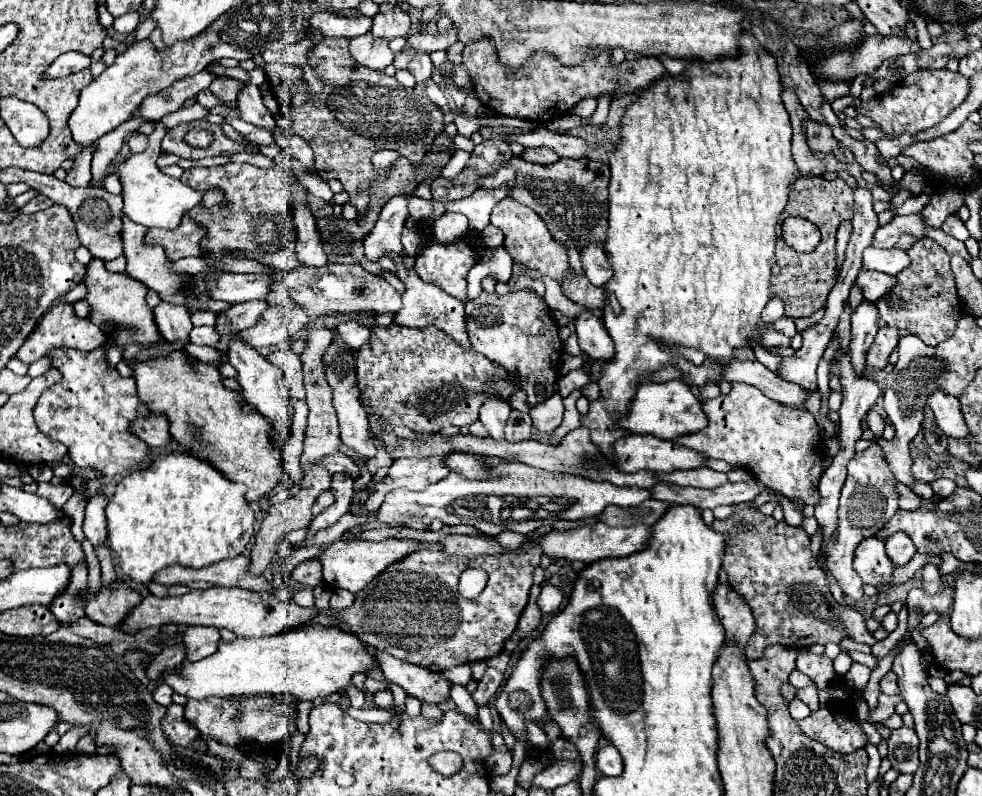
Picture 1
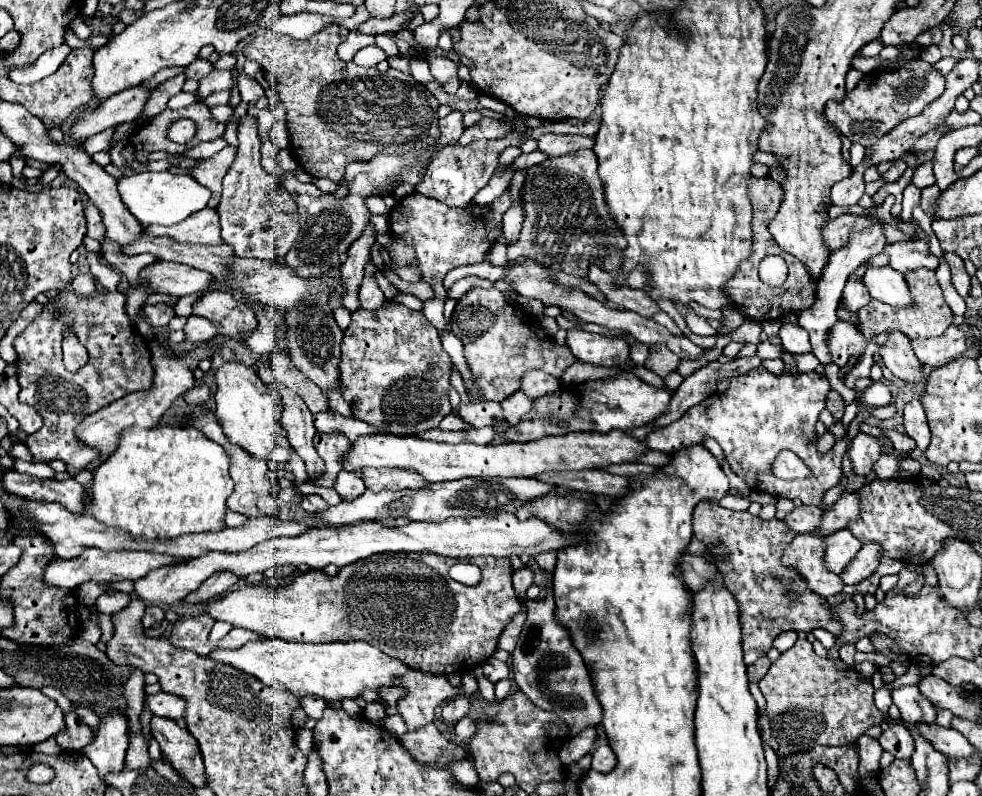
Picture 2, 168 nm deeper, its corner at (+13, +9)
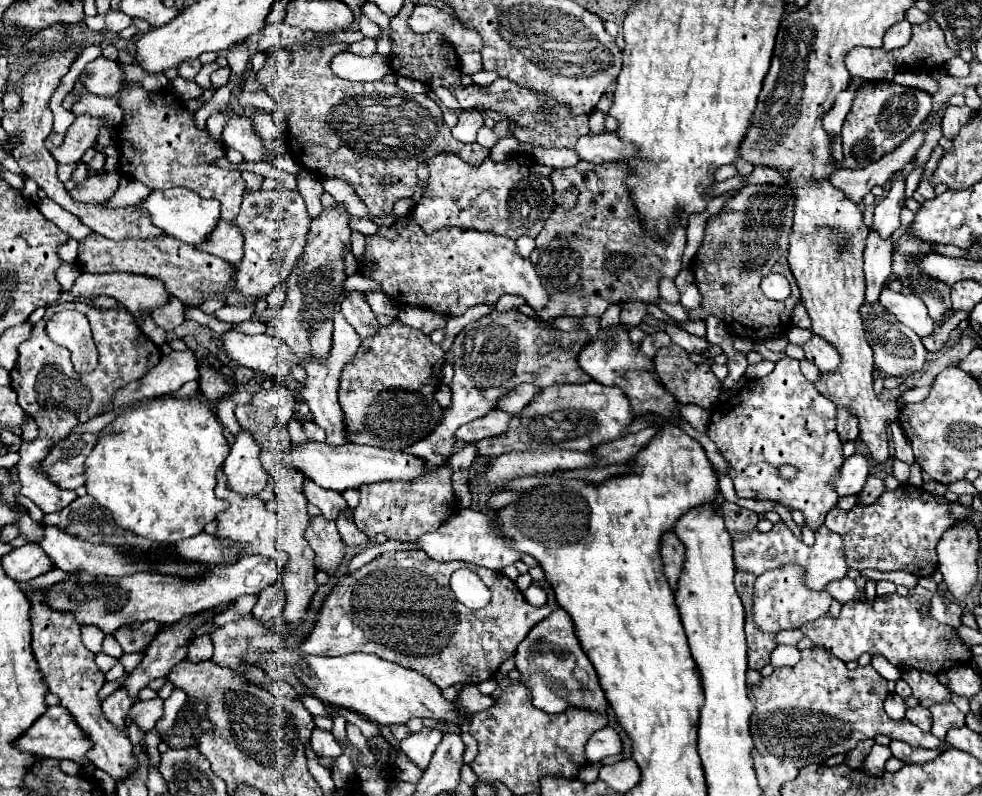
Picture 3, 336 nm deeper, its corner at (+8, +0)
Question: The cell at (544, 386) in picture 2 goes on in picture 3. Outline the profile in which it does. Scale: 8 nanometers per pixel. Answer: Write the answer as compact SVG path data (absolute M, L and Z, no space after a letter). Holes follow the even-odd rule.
M518 384L512 392L508 392L508 396L504 396L504 400L500 400L500 410L522 412L522 408L526 408L538 392L540 388L534 384Z

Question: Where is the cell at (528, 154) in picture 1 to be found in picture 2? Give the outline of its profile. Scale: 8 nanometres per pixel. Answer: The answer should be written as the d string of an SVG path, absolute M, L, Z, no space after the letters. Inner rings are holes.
M543 135L537 141L537 147L541 151L545 151L551 157L559 157L559 155L567 155L579 149L593 149L595 137L585 137L585 135Z

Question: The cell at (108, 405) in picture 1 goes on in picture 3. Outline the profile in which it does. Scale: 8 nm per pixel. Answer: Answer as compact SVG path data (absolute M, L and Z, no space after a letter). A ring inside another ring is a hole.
M62 302L48 306L44 318L34 324L32 336L20 344L18 348L18 364L10 372L12 376L12 388L18 394L18 404L36 420L40 432L34 442L22 442L18 454L18 478L20 478L20 492L28 496L36 506L42 508L42 512L58 512L66 508L70 502L78 498L74 490L62 490L56 486L46 472L40 470L44 458L50 454L50 450L60 444L72 428L88 422L90 418L98 416L104 406L110 406L114 402L116 390L124 388L126 384L140 380L148 372L150 360L160 360L160 350L158 346L140 330L136 324L132 324L132 316L128 316L128 310L124 306L116 308L94 308L86 302ZM74 308L86 314L92 326L92 336L98 348L98 366L94 372L78 376L72 372L72 362L70 362L70 350L64 346L54 344L48 334L46 334L46 322L60 310Z

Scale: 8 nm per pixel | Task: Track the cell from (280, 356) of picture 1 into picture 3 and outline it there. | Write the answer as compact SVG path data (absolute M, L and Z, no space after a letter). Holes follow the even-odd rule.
M310 478L304 480L304 496L308 502L316 504L324 516L328 518L336 518L338 512L346 506L346 500L342 498L342 492L336 490L326 490L322 486L318 486L316 482L312 482Z

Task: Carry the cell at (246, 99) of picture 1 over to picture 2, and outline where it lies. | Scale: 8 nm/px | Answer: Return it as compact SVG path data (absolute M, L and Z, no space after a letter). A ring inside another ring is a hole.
M245 115L239 123L239 151L237 157L223 179L223 197L217 207L221 217L221 237L227 245L233 247L237 257L253 257L253 259L267 259L267 261L281 261L287 251L293 247L299 235L299 213L297 203L291 193L281 187L261 165L261 151L259 151L259 137L257 137L257 119Z

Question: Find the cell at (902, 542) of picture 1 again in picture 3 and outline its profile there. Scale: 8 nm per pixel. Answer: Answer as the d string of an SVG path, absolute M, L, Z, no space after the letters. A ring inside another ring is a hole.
M844 576L840 580L834 580L824 590L828 590L840 604L846 604L850 600L860 600L860 588L856 586L856 580L850 576Z

